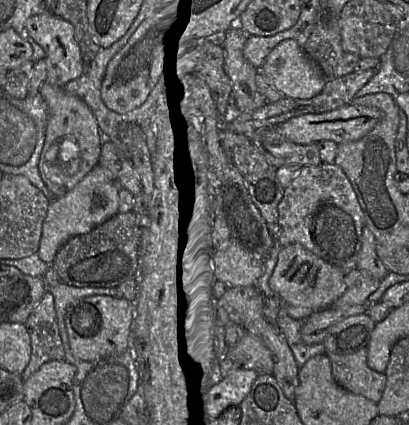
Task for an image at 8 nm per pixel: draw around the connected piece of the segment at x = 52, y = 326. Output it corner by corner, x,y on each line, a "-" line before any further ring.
45,292
29,315
25,326
31,340
31,357
21,375
23,380
27,380
44,363
65,358
56,320
55,301
51,292

